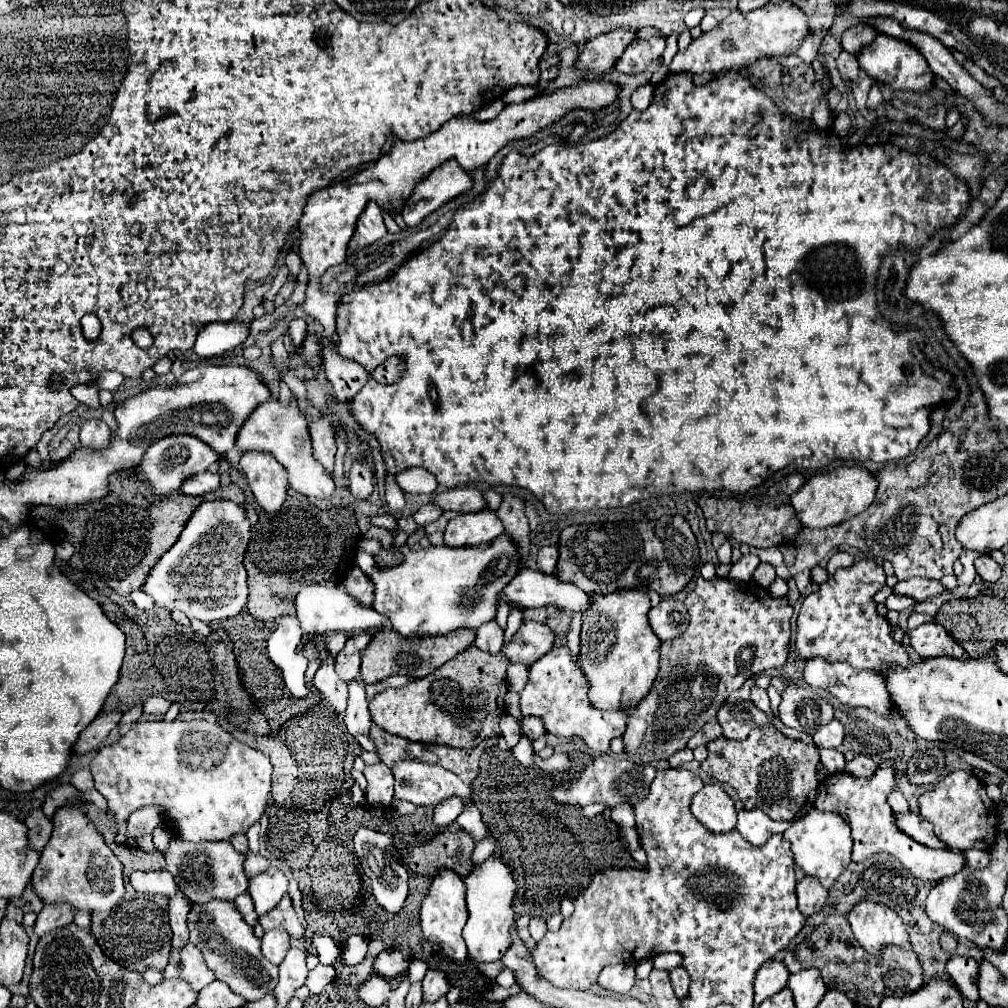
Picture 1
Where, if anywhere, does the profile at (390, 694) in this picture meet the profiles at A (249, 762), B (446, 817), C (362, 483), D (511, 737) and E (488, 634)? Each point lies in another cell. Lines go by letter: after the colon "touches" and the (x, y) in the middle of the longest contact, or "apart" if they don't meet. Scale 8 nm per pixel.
A: apart
B: apart
C: apart
D: touches (499, 725)
E: touches (486, 651)

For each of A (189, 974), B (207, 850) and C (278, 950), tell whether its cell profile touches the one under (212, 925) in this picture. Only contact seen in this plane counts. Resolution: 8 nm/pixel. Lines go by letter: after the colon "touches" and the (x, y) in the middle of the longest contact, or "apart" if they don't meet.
A: touches (204, 958)
B: touches (213, 899)
C: touches (264, 956)

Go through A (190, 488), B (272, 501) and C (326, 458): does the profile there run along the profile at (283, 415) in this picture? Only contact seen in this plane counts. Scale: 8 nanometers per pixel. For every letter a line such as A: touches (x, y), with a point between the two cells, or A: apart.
A: apart
B: touches (275, 458)
C: touches (312, 452)

